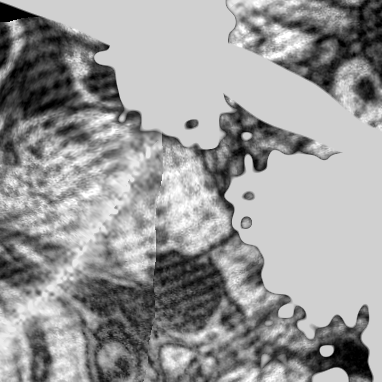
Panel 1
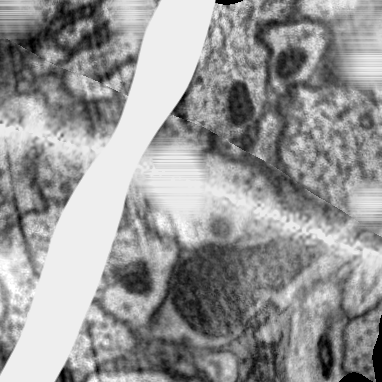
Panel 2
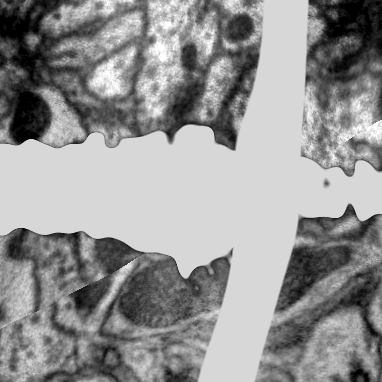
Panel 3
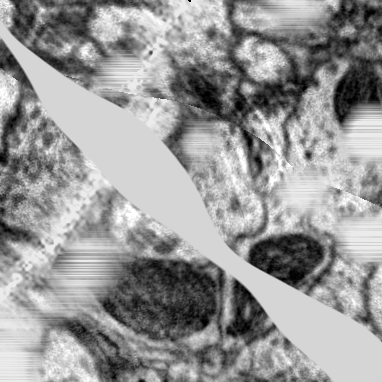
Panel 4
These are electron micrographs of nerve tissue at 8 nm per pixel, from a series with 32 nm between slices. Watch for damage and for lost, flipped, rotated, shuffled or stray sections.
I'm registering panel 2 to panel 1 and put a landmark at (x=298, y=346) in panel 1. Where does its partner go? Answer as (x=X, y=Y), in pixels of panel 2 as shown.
(x=89, y=363)

